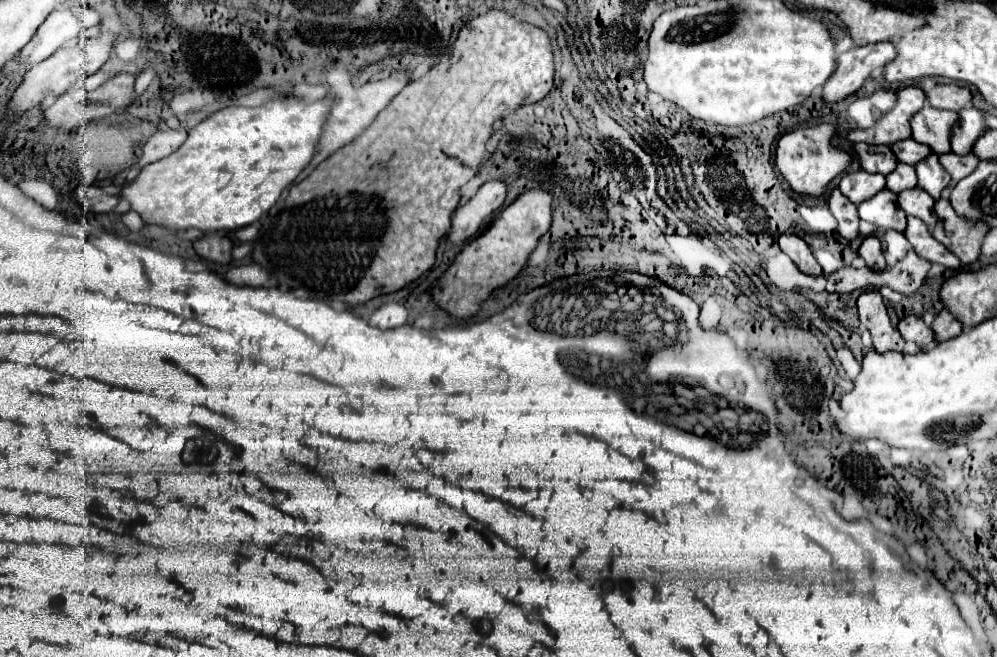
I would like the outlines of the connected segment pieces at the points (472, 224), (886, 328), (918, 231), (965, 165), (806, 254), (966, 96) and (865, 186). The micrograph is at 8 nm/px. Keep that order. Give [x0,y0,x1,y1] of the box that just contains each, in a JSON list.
[[449,178,507,244],[857,290,905,352],[905,216,961,270],[939,152,979,188],[779,234,823,276],[925,84,971,110],[839,170,885,206]]

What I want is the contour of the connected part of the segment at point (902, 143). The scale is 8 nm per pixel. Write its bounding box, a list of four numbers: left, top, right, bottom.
[891,138,931,166]

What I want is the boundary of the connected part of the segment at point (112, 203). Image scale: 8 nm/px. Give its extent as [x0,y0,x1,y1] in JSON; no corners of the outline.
[75,186,119,212]

